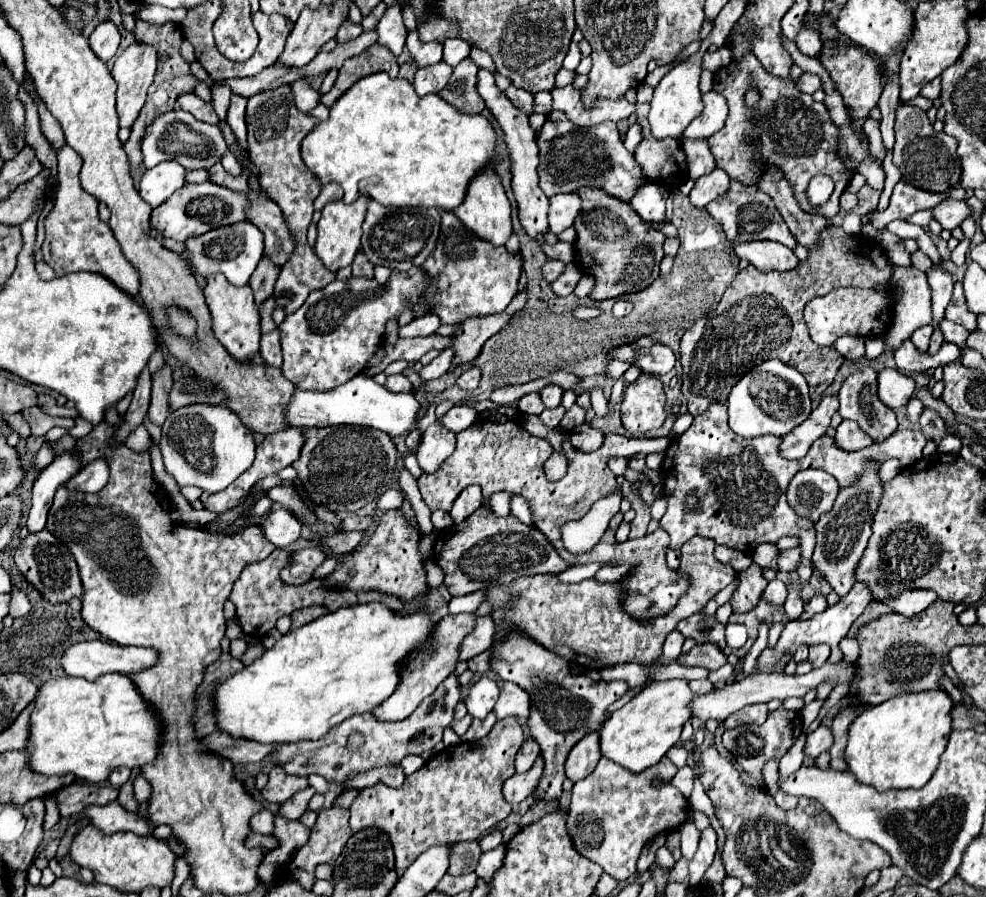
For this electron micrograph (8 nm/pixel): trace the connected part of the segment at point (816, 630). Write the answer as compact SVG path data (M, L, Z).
M855 581L855 585L851 587L851 591L849 591L845 597L841 597L839 603L827 607L823 613L817 613L815 617L811 617L811 619L807 619L807 621L799 621L799 619L789 621L789 623L785 625L783 633L781 633L781 639L779 639L777 647L775 647L775 649L765 649L765 651L761 653L759 663L757 663L757 673L759 673L759 671L765 671L765 669L771 671L771 669L777 665L777 661L781 659L783 653L787 653L787 651L795 653L795 649L797 649L801 643L807 643L807 645L827 643L832 649L832 660L830 660L830 663L838 663L843 658L843 653L839 648L839 641L847 635L847 631L849 631L849 627L853 625L853 621L865 611L865 607L867 607L871 601L873 601L873 595L871 595L869 587L867 587L865 583L861 583L861 581Z

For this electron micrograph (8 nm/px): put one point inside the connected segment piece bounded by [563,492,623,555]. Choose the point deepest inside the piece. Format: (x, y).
(580, 536)

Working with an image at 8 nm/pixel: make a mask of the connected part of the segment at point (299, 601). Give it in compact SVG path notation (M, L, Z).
M275 548L275 551L267 559L249 563L241 571L237 583L233 585L233 591L231 591L229 599L237 607L237 619L239 619L241 629L245 631L245 635L261 639L261 637L267 635L267 631L271 631L275 627L279 617L291 615L293 611L309 607L309 605L323 605L331 613L341 609L343 605L357 605L357 595L353 591L349 591L349 589L341 589L341 591L323 589L323 585L321 585L323 581L321 579L315 579L315 581L311 581L307 585L301 585L301 587L289 587L289 585L281 583L280 572L285 565L289 565L291 553Z

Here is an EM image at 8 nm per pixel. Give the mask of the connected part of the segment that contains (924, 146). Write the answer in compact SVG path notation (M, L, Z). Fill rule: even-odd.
M899 103L897 121L895 121L895 149L893 163L903 173L903 181L933 193L945 193L961 183L961 163L957 161L957 139L941 131L941 139L933 139L935 131L927 115L911 105Z

